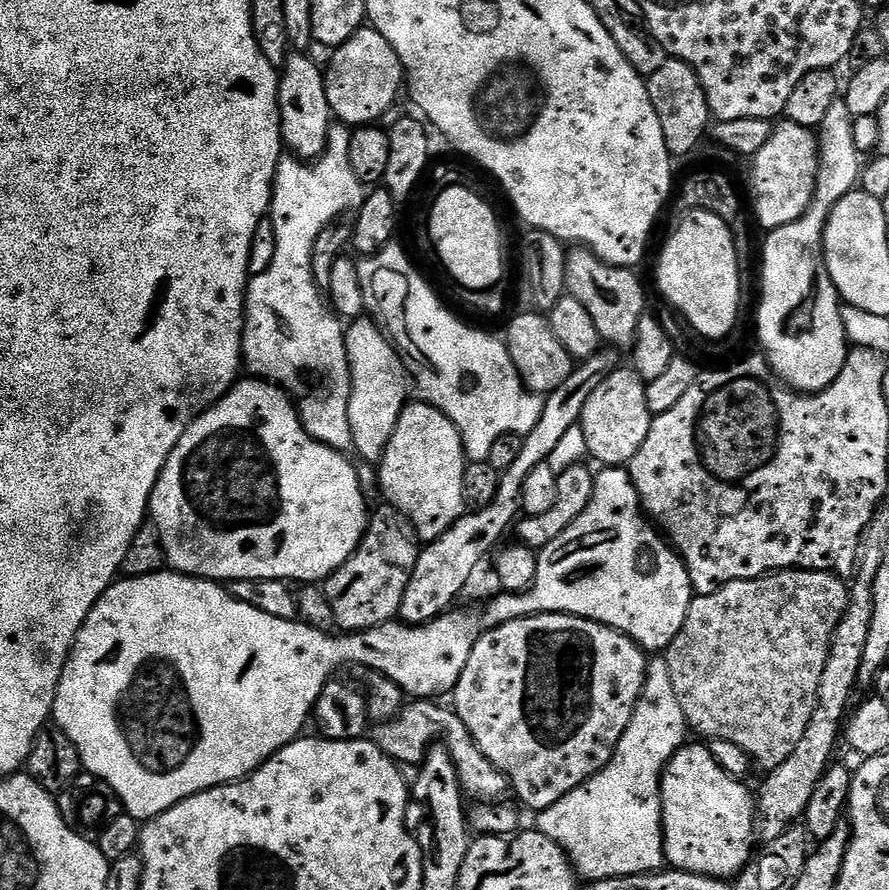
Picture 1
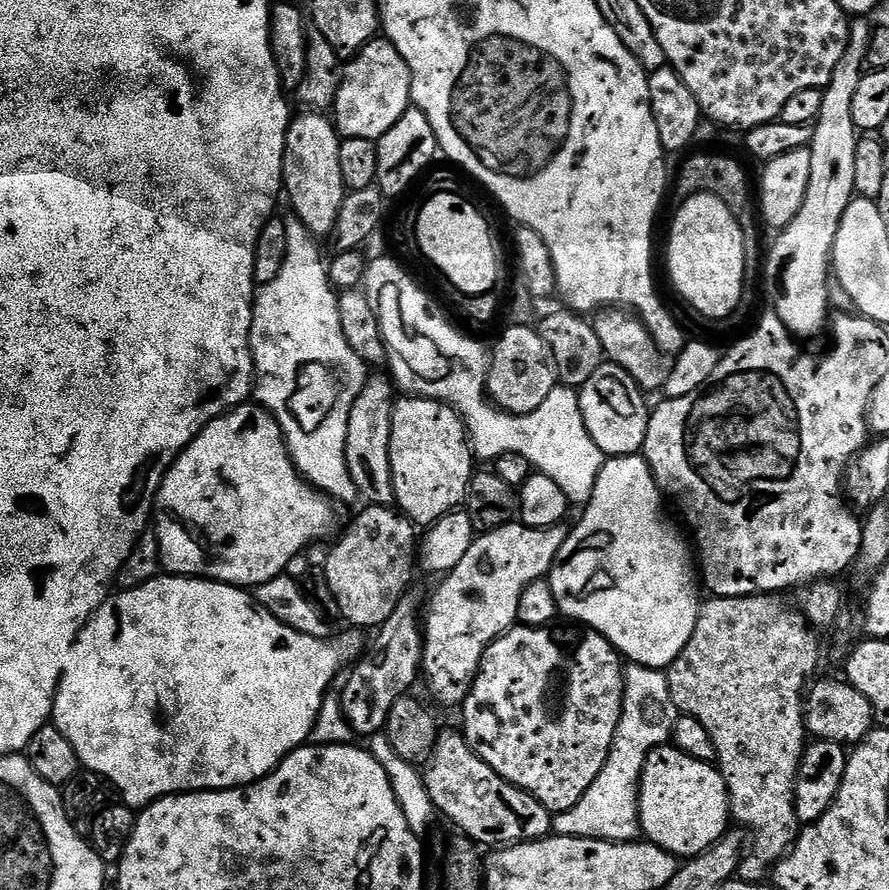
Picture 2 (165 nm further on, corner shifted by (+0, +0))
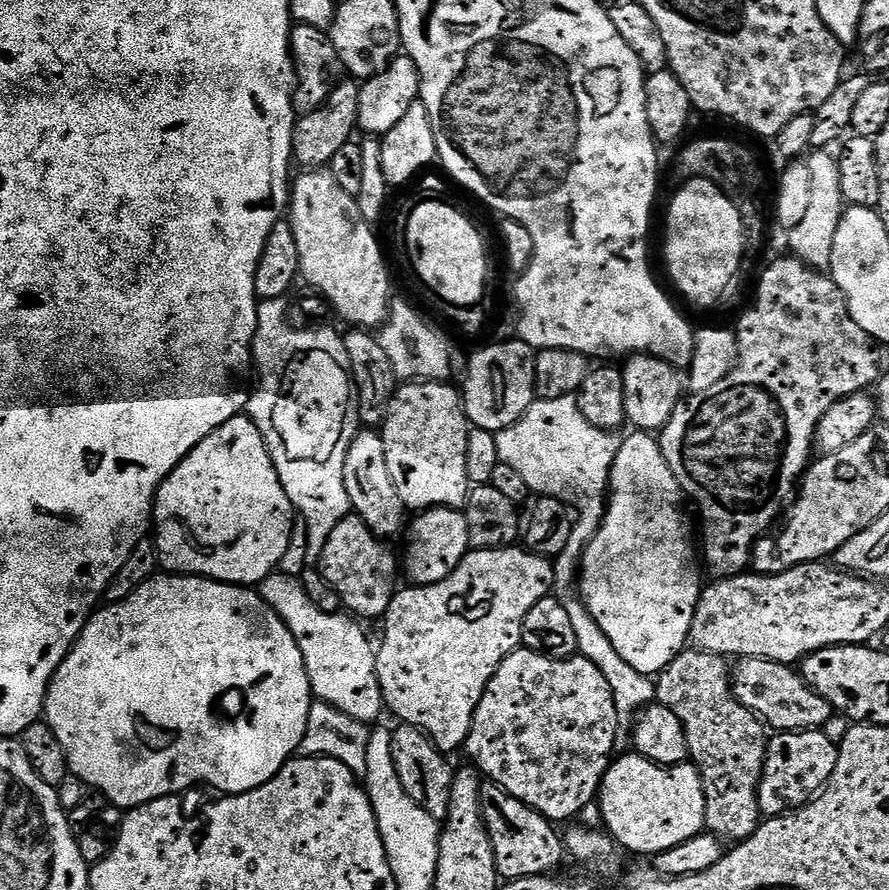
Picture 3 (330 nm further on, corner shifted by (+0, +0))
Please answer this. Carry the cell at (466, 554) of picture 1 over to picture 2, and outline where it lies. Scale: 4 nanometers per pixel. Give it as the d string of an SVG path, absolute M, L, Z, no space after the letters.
M412 590L405 592L398 602L398 606L394 606L394 614L390 614L390 618L386 618L386 622L382 622L379 628L375 629L373 636L376 637L370 640L360 659L351 665L352 673L349 674L344 689L339 689L340 711L344 713L344 723L352 729L357 737L371 738L383 733L386 718L390 718L390 710L394 710L394 702L398 702L398 698L409 695L413 691L412 683L421 675L424 656L422 600L419 600L414 592Z

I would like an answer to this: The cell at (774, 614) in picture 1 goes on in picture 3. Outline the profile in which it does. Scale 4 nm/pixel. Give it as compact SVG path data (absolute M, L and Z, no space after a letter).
M681 652L656 680L656 700L674 710L684 723L691 763L704 777L704 793L708 796L704 819L707 831L724 842L739 842L753 836L762 823L760 779L770 732L755 712L736 700L729 661L713 652Z

